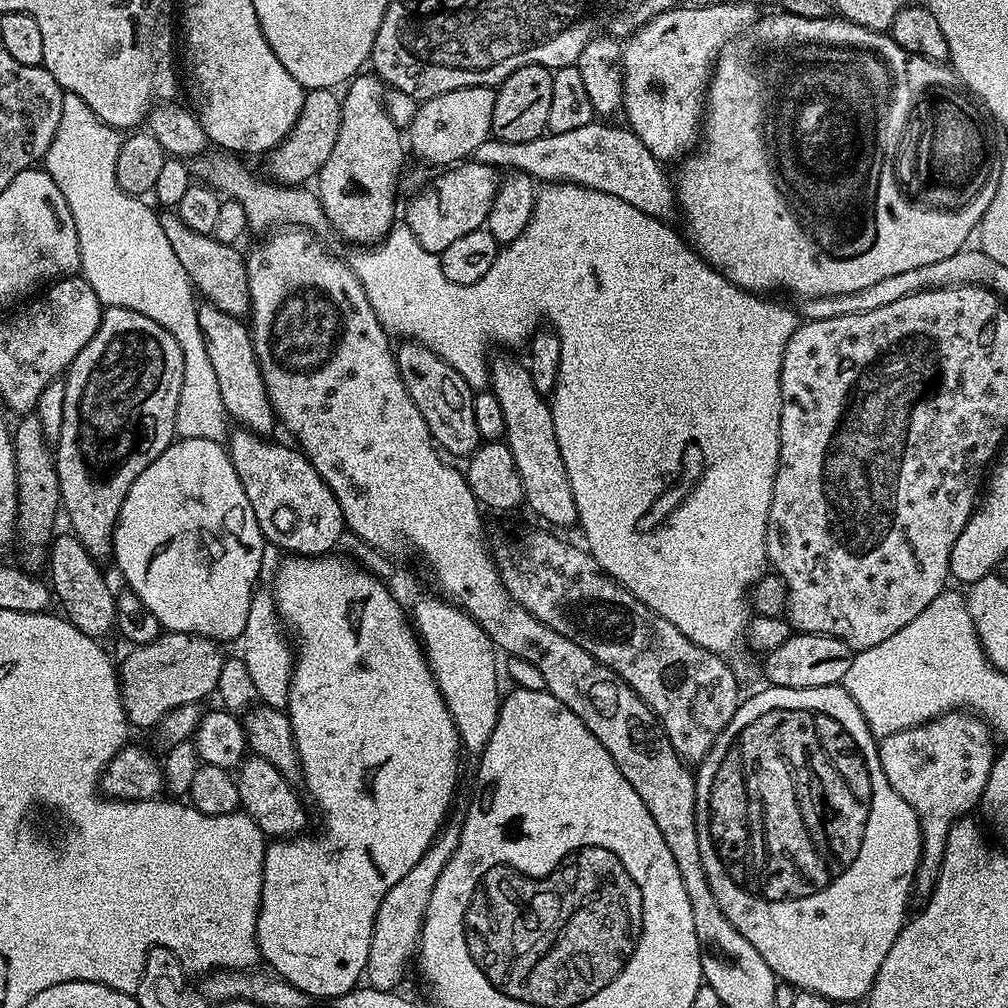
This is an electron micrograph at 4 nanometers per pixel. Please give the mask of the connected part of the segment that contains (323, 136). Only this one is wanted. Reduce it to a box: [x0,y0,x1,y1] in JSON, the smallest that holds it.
[267,88,342,186]

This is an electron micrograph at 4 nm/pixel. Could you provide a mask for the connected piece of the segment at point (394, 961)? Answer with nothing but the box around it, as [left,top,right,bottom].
[366,807,465,991]

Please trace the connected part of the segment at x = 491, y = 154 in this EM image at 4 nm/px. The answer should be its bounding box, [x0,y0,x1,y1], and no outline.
[474,122,674,222]

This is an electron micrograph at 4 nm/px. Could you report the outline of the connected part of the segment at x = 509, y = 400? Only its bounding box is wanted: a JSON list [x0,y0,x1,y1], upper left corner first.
[490,360,575,529]

